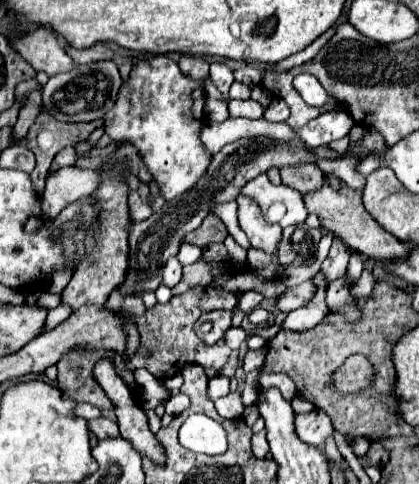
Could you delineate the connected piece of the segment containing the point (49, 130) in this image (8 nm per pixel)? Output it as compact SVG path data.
M40 112L36 124L30 128L28 136L20 140L20 144L28 146L36 156L36 168L32 172L32 182L38 194L44 192L44 182L50 170L52 158L64 148L74 146L76 142L84 142L88 134L98 126L98 122L84 124L64 124L54 120L48 112Z

